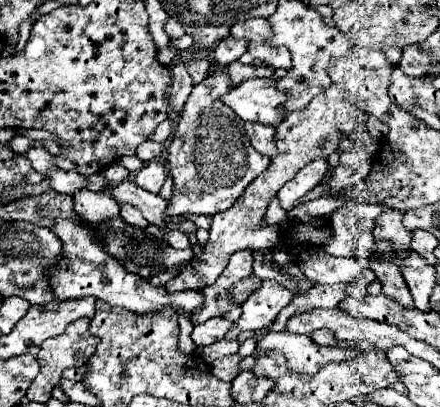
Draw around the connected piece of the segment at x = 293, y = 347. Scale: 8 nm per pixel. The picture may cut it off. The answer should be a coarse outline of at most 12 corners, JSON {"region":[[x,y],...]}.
{"region":[[267,332],[255,356],[281,352],[297,374],[355,358],[359,350],[321,348],[309,336]]}

